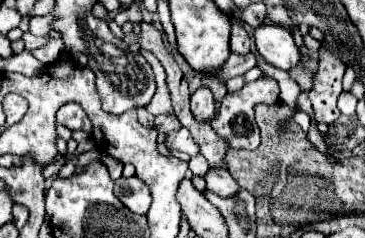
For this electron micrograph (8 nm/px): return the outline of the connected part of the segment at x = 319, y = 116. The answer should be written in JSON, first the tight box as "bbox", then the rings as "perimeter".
{"bbox":[309,52,345,122],"perimeter":[[[319,52],[319,70],[315,74],[313,90],[309,92],[315,120],[335,122],[341,112],[337,108],[337,98],[341,94],[341,78],[345,74],[345,64],[331,52]]]}

